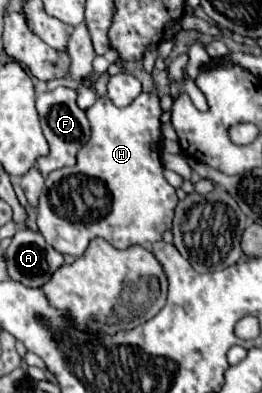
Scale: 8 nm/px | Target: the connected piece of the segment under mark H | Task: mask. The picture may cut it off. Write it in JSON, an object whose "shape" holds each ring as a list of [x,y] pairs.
{"shape":[[[140,93],[130,105],[116,107],[108,97],[98,97],[96,103],[86,109],[86,117],[90,121],[90,141],[82,145],[78,151],[78,163],[74,167],[64,167],[60,171],[52,171],[46,177],[44,191],[38,203],[38,231],[44,239],[62,255],[84,255],[88,243],[94,237],[104,237],[118,249],[126,249],[130,245],[152,245],[162,239],[162,233],[172,227],[174,207],[178,205],[176,189],[164,179],[162,163],[160,163],[160,103],[154,93]]]}

